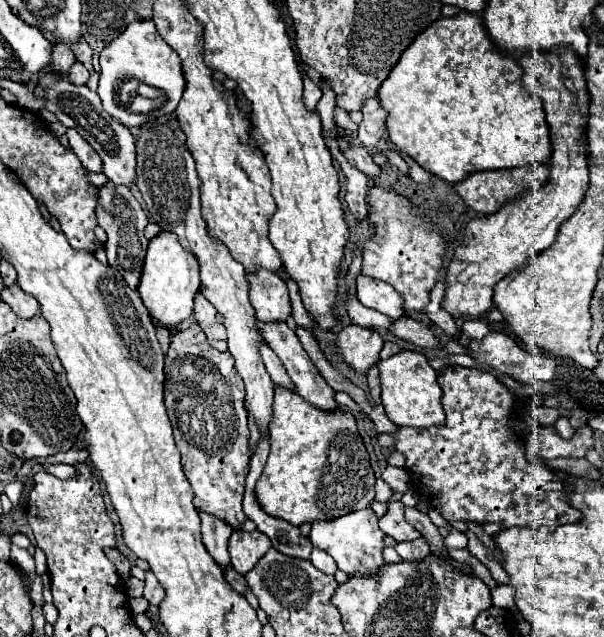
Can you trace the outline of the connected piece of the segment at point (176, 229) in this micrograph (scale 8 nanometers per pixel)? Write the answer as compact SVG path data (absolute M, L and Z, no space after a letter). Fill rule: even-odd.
M143 124L137 140L137 188L147 202L147 214L163 230L177 234L179 244L193 252L201 266L201 294L217 308L225 318L223 326L229 336L229 352L235 358L235 368L245 382L247 396L245 408L249 418L257 424L263 438L269 440L269 422L273 414L273 386L263 370L263 360L259 356L257 344L263 340L255 328L253 306L249 302L249 284L245 280L245 268L231 258L229 250L209 234L207 220L201 214L199 202L199 178L195 172L195 160L189 150L181 150L173 130L165 124Z

